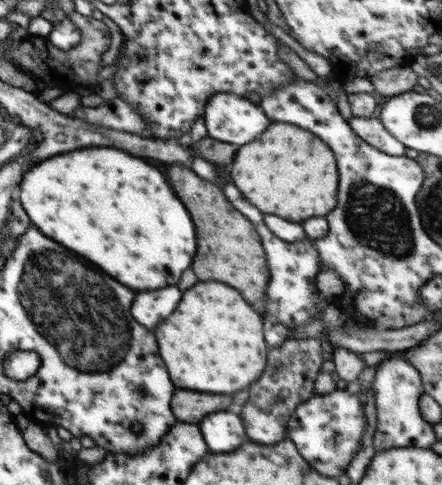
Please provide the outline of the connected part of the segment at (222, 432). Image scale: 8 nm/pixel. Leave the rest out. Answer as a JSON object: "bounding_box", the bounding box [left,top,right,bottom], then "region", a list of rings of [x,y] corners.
{"bounding_box":[198,412,248,452],"region":[[[232,412],[208,414],[198,425],[210,452],[232,452],[248,440],[242,420]]]}

